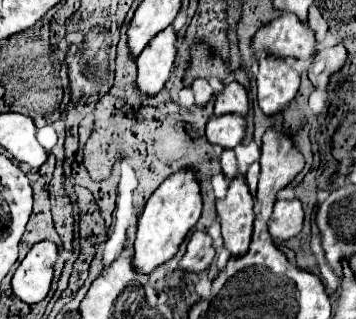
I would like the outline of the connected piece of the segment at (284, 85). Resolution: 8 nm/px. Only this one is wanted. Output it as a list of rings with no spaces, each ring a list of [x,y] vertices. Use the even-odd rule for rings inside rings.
[[[262,54],[258,60],[258,104],[266,116],[286,108],[300,86],[300,74],[294,70],[294,58],[274,58]]]

